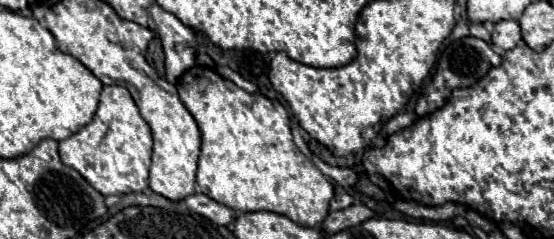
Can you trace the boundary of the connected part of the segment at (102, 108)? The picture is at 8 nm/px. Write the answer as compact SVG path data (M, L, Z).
M104 86L94 118L80 132L60 140L58 152L66 166L78 170L86 182L104 196L122 196L130 192L144 192L148 188L152 132L124 86Z

